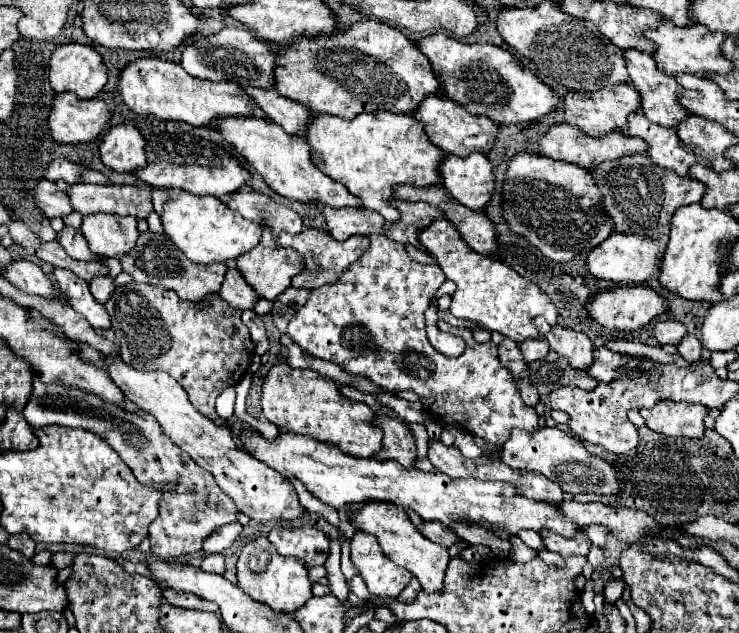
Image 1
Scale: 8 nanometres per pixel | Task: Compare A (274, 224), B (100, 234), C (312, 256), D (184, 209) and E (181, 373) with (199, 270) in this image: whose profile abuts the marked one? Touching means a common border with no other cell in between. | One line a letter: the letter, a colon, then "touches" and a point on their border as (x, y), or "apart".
A: apart
B: touches (131, 248)
C: apart
D: touches (186, 255)
E: touches (166, 287)

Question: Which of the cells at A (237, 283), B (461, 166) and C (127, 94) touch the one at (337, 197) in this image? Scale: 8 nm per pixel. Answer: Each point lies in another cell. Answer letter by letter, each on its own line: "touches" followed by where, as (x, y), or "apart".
A: apart
B: apart
C: touches (237, 115)

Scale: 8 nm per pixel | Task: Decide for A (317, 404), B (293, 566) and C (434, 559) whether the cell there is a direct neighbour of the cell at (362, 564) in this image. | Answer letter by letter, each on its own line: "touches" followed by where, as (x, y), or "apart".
A: apart
B: apart
C: touches (383, 551)

